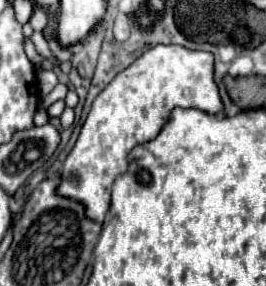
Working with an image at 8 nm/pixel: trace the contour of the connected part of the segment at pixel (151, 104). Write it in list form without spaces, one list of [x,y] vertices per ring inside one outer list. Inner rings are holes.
[[[157,45],[121,71],[93,101],[81,133],[61,169],[57,193],[85,205],[85,215],[103,223],[115,177],[127,171],[129,151],[159,135],[175,107],[223,113],[219,89],[213,81],[213,55],[179,45]]]

